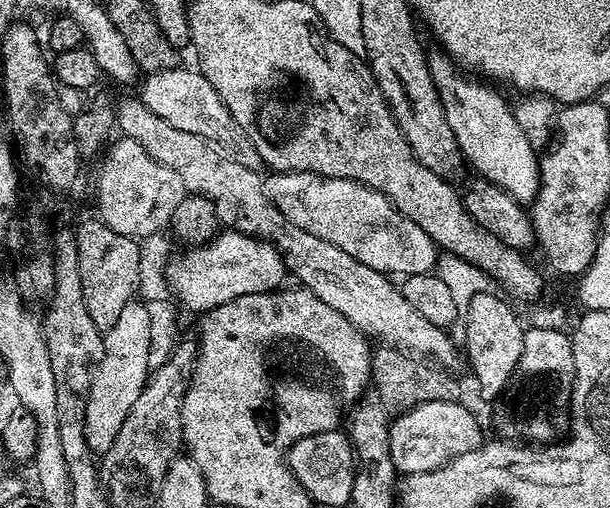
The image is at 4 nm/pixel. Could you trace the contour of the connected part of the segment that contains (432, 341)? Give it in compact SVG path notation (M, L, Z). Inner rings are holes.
M132 96L132 98L122 99L121 102L117 101L114 109L116 130L123 137L134 140L134 144L140 144L149 156L158 160L158 164L166 164L166 168L172 169L182 180L187 193L201 194L209 198L214 206L216 221L221 227L237 230L240 234L248 234L251 238L262 238L275 244L284 259L287 273L291 277L293 274L300 281L297 283L303 289L312 290L314 296L318 296L320 300L330 304L338 312L342 312L342 316L346 316L348 322L354 323L359 330L363 330L365 335L373 339L381 338L379 340L381 343L394 346L413 356L427 356L437 366L455 367L456 346L448 335L451 333L445 327L430 324L430 320L423 318L418 313L418 308L411 306L406 301L406 296L402 296L399 285L389 275L362 264L362 260L354 260L350 252L342 252L342 248L326 240L318 240L318 236L310 236L310 232L302 232L302 228L294 228L294 224L290 224L290 220L286 220L270 204L264 191L264 178L257 171L242 168L242 164L238 164L233 158L217 150L211 142L202 140L202 136L194 136L194 132L182 132L182 128L174 128L174 124L162 120L162 116L154 116L154 112L150 112L150 108L146 108L144 102L137 97Z

